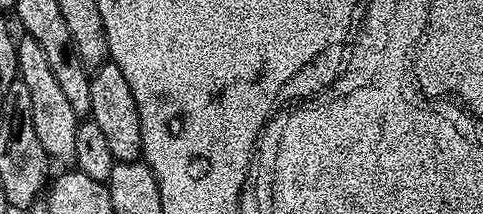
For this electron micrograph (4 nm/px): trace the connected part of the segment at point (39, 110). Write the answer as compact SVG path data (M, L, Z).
M27 35L21 36L16 41L16 64L18 66L18 80L30 87L30 103L32 104L32 118L34 119L34 131L38 134L38 143L42 143L42 151L46 151L49 162L60 164L60 167L68 167L76 160L74 151L74 135L78 118L74 107L66 100L58 79L54 79L54 71L50 71L50 63L38 39Z

